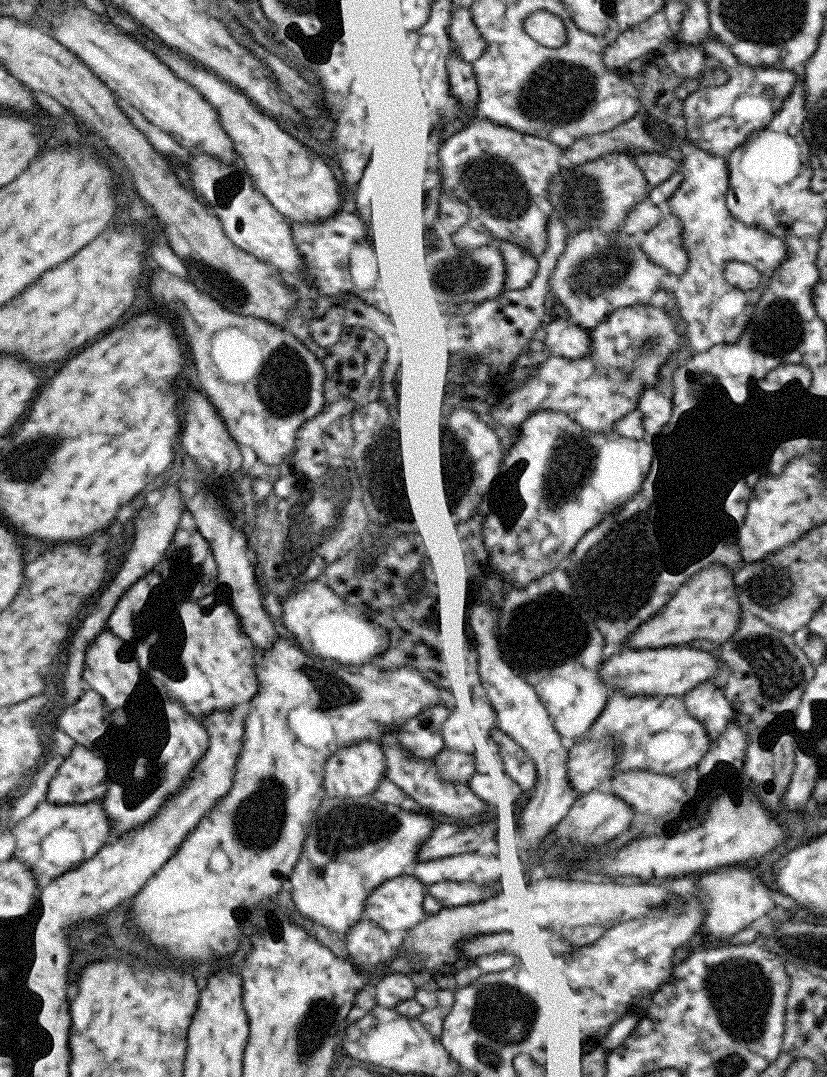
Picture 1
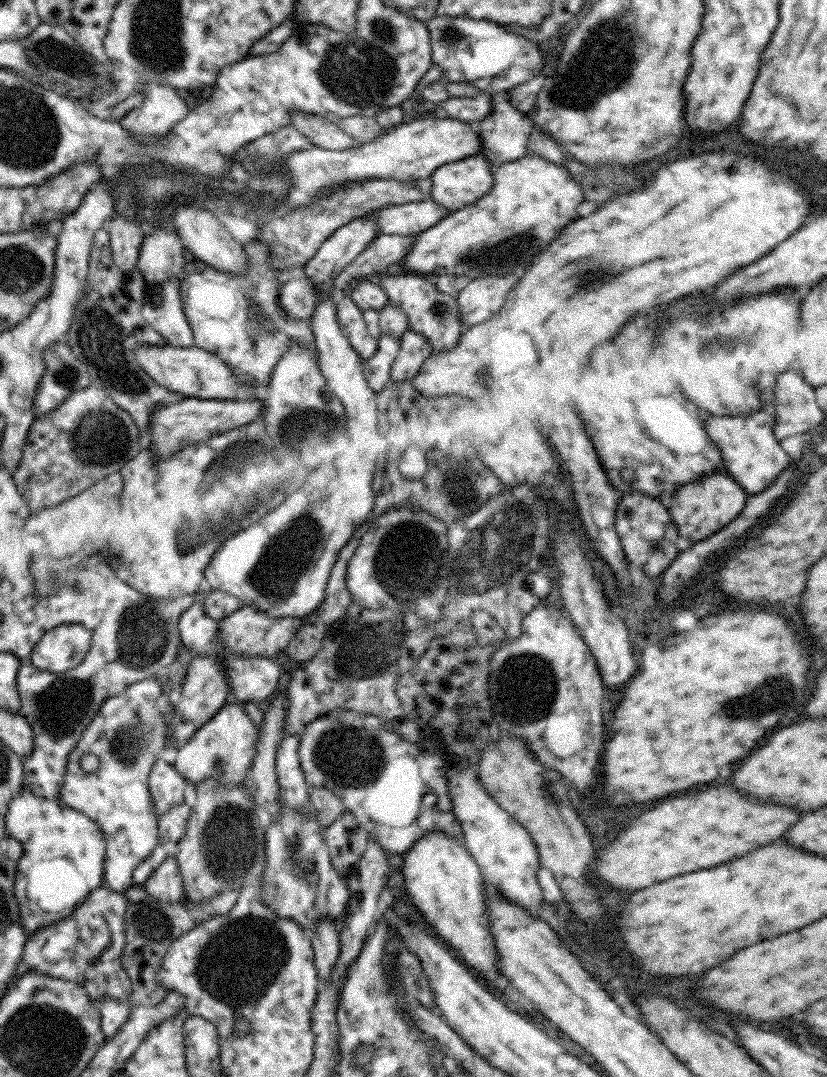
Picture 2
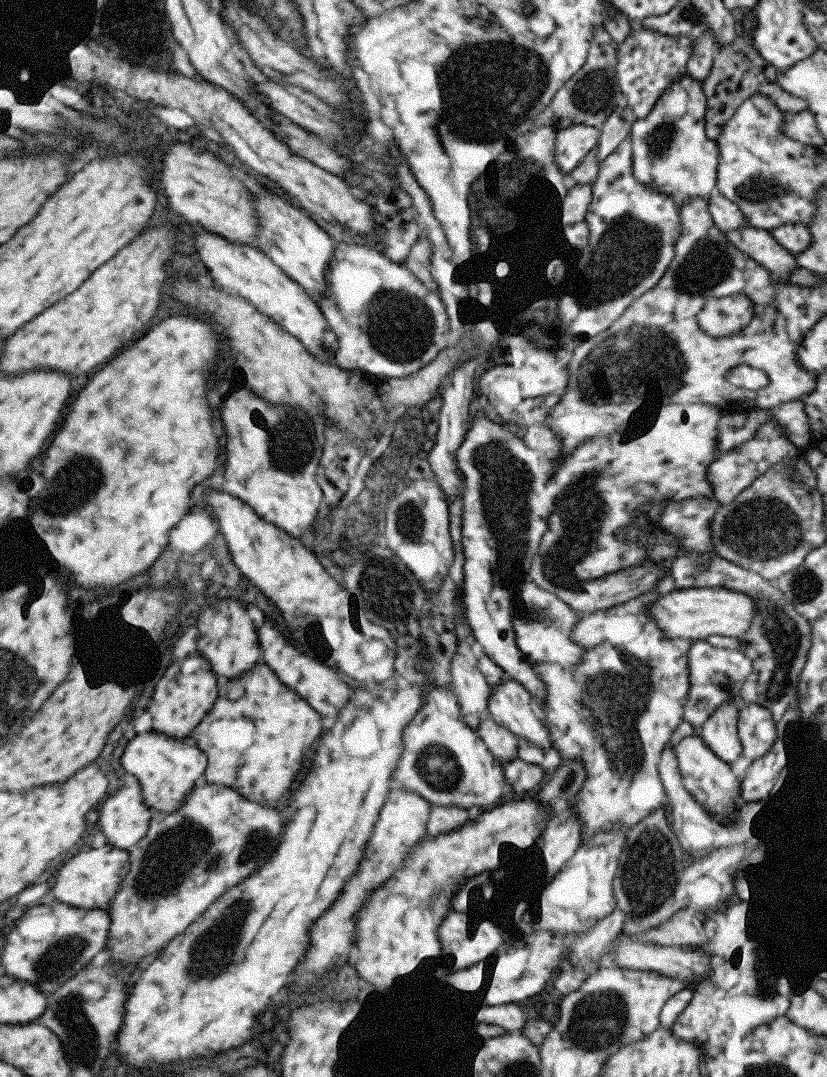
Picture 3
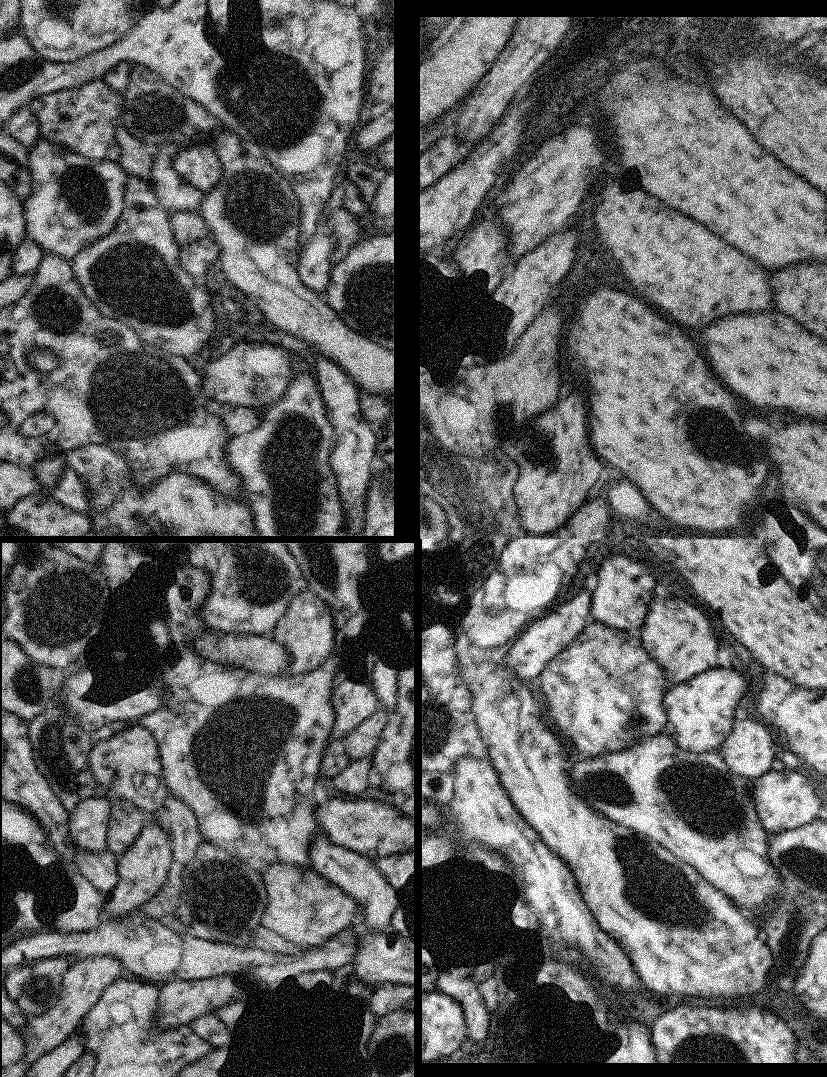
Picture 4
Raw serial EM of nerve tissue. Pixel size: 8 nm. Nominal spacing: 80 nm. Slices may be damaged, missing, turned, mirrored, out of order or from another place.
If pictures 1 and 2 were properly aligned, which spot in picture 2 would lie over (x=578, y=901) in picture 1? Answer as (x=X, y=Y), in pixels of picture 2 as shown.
(x=294, y=171)

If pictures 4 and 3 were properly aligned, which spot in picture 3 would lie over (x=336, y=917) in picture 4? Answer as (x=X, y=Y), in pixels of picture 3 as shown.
(x=551, y=920)

